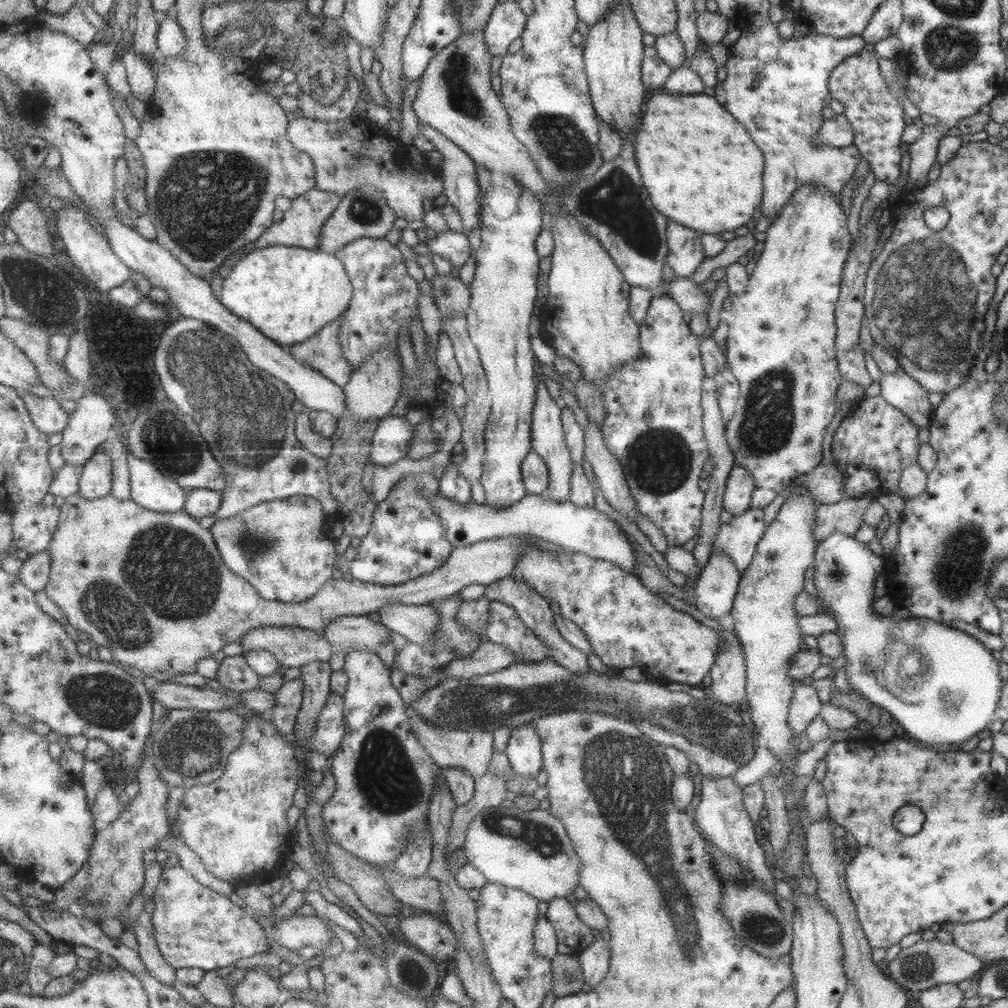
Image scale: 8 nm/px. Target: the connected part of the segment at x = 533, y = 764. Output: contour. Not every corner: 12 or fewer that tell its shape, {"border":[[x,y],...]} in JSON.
{"border":[[534,722],[512,729],[506,747],[517,774],[537,778],[544,768]]}

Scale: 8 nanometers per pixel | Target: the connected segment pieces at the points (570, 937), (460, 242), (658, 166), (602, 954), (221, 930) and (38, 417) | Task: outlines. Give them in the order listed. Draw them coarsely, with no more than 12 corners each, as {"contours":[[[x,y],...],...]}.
{"contours":[[[566,898],[548,902],[547,918],[558,940],[575,949],[575,906]],[[464,231],[430,234],[427,248],[459,269],[473,254]],[[704,93],[653,94],[633,139],[668,220],[745,225],[764,156]],[[594,938],[575,957],[595,987],[610,966],[610,946]],[[163,868],[154,934],[176,969],[226,972],[272,945],[249,908]],[[22,394],[35,425],[63,433],[69,415],[55,397]]]}

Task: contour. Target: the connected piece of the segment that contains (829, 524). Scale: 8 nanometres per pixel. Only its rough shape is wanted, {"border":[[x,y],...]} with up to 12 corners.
{"border":[[875,498],[841,499],[815,507],[813,536],[852,537]]}

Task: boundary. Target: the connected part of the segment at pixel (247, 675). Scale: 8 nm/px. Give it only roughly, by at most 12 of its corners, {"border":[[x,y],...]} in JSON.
{"border":[[243,655],[227,656],[216,679],[227,690],[259,689],[262,677]]}

